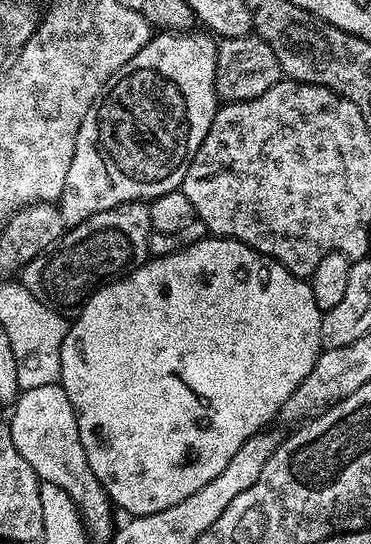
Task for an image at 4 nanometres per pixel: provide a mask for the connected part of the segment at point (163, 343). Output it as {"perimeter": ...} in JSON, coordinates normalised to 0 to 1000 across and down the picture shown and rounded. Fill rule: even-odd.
{"perimeter":[[[553,436],[480,465],[402,474],[399,482],[380,491],[364,491],[326,513],[267,528],[251,542],[226,551],[202,579],[205,588],[191,588],[167,627],[159,706],[173,713],[178,730],[189,730],[189,744],[199,744],[210,803],[221,803],[232,847],[253,877],[264,877],[264,884],[286,899],[294,919],[321,938],[326,932],[334,939],[356,939],[345,943],[358,949],[458,936],[458,928],[501,921],[501,914],[534,906],[534,899],[544,899],[555,884],[577,884],[577,877],[588,877],[588,869],[598,869],[609,855],[620,855],[620,840],[631,840],[631,833],[652,825],[660,811],[714,790],[730,779],[722,776],[752,765],[771,730],[782,730],[782,722],[792,722],[792,715],[803,715],[803,708],[825,700],[868,643],[873,583],[857,568],[857,553],[846,553],[838,518],[803,511],[744,476],[674,458],[674,450],[644,447],[639,439]]]}

